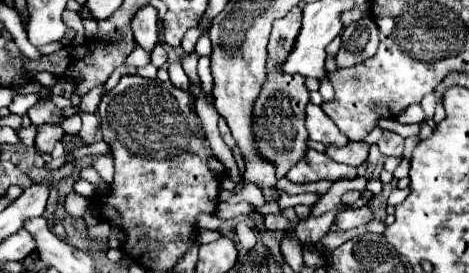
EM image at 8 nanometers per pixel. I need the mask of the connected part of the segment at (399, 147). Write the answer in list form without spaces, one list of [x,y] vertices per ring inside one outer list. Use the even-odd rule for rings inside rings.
[[[385,132],[383,138],[377,142],[379,150],[385,154],[385,156],[403,156],[403,138],[395,132]]]

